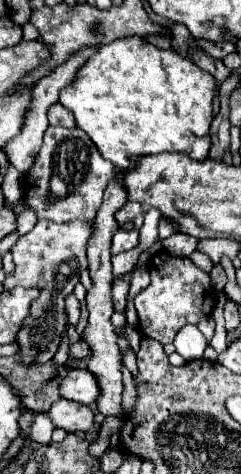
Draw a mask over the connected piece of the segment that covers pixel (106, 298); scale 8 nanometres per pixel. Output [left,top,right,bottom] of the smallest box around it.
[82,178,126,416]

